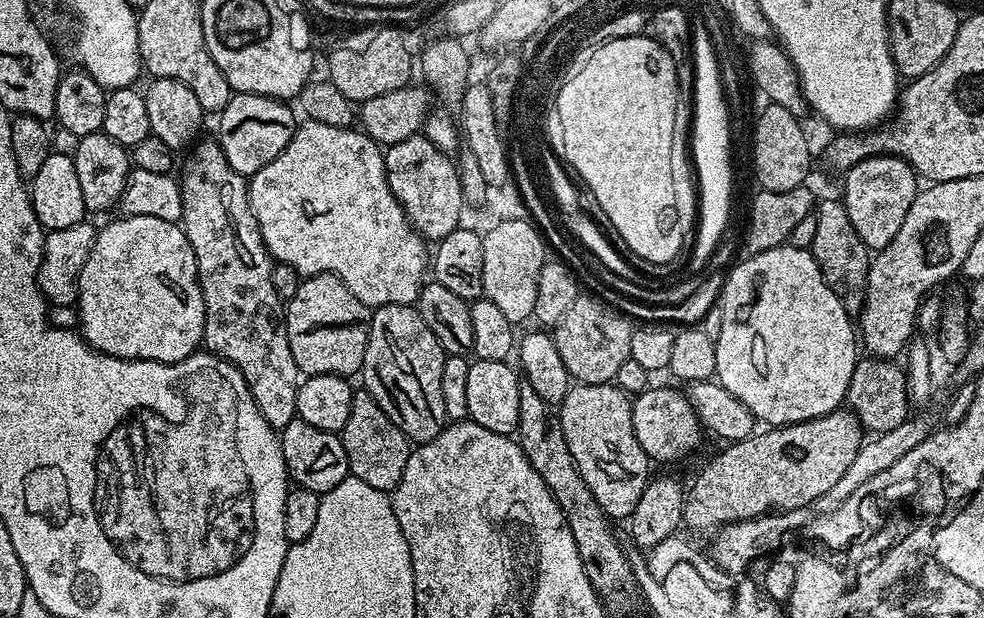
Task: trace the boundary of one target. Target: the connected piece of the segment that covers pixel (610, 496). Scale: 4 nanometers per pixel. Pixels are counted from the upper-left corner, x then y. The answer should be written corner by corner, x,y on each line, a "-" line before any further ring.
612,382
600,385
577,383
569,387
566,398
558,405
558,415
562,422
562,434
566,434
566,446
574,458
574,466
578,466
578,474
582,474
582,482
586,482
590,494
594,494
609,521
627,521
650,479
650,461
642,446
638,446
638,438
634,434
632,400
628,393

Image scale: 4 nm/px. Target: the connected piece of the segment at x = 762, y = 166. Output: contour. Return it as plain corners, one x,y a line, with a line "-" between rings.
768,104
756,120
756,129
752,132
752,168
756,171
756,180
763,191
794,190
805,183
808,167
812,164
812,152
808,149
808,140
800,129
797,113
782,110
782,106

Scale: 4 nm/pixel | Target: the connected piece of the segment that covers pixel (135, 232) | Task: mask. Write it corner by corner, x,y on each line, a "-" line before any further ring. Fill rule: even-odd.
125,216
120,220
112,220
105,228
96,233
96,241
88,255
86,266
76,283
76,303
74,305
80,314
78,331
84,341
96,352
104,352
107,356
117,356
123,360
157,360
163,364
177,364
192,355
201,347
204,338
204,291
200,288
200,275
196,273
194,250
186,238
183,227
179,223
171,224
162,218
149,216

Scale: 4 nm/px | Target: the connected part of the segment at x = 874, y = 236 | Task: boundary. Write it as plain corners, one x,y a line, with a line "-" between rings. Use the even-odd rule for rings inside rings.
881,154
868,156
853,168
849,168
843,173
842,180
842,203
846,210
846,218
850,218
850,226
854,226
854,234
858,234
858,238
862,238
862,242
873,253
890,246
890,242
894,242
894,234
898,234
898,229
906,218
906,210
910,210
916,197
916,173
901,156

